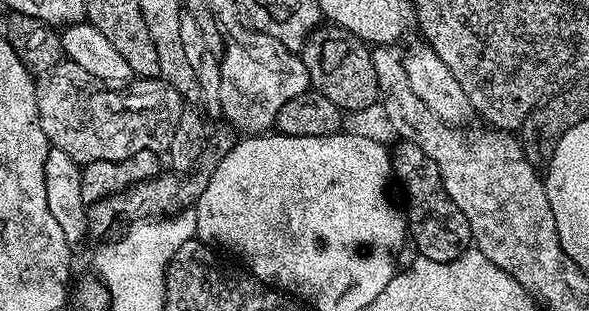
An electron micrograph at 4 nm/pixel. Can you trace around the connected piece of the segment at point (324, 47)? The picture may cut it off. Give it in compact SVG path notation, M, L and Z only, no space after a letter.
M317 28L304 43L302 59L308 71L309 85L326 98L330 98L330 102L334 102L334 106L338 106L341 113L364 112L375 104L377 107L381 94L369 45L347 32L345 28Z

